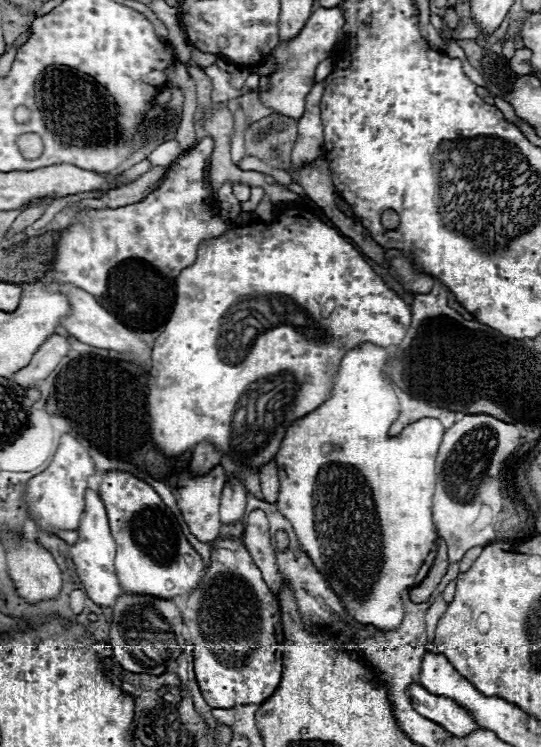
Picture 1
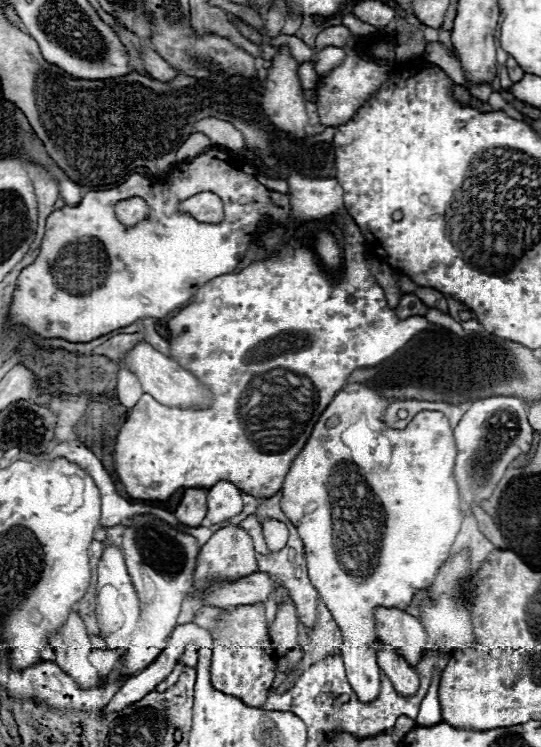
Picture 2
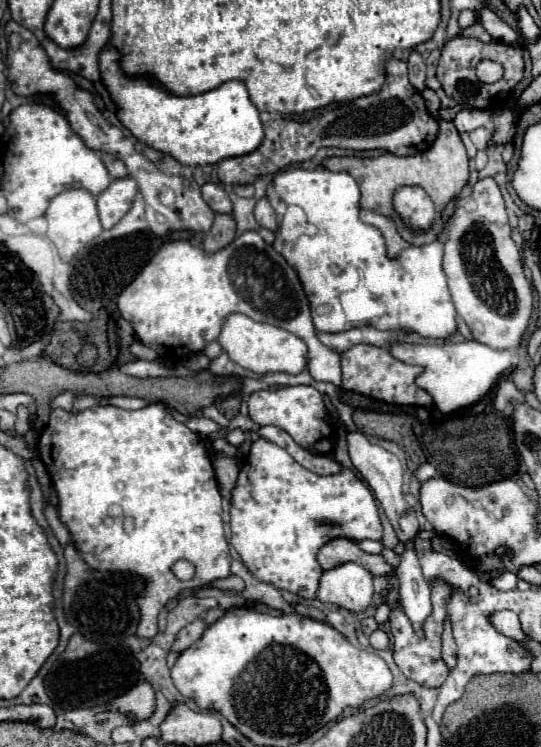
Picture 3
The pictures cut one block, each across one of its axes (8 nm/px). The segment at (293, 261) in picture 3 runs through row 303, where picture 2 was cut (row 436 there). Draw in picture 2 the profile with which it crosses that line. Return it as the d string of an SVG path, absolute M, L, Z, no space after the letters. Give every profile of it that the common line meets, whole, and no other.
M346 384L332 400L332 404L328 404L328 408L322 412L320 420L316 422L308 442L304 444L304 448L300 450L300 454L292 460L292 466L284 478L282 484L282 512L292 520L292 524L296 524L296 530L304 542L304 556L308 562L308 576L312 586L318 590L322 602L328 606L330 614L334 616L340 634L342 634L342 660L346 666L346 674L350 680L350 686L354 688L356 696L362 702L370 702L378 696L380 692L380 668L376 662L376 654L374 654L374 646L380 644L378 636L376 636L376 620L374 620L374 610L384 606L384 608L400 608L406 610L416 592L418 590L428 590L432 586L432 580L440 568L440 564L450 556L450 548L454 544L454 538L460 530L462 524L462 512L460 512L460 496L458 496L458 488L452 476L452 468L454 468L454 458L456 458L456 442L452 436L452 428L448 424L448 418L442 412L430 412L430 410L422 410L414 416L414 420L402 428L402 430L394 430L388 428L384 422L384 414L388 408L390 400L386 396L382 396L376 388L366 386L366 384Z

